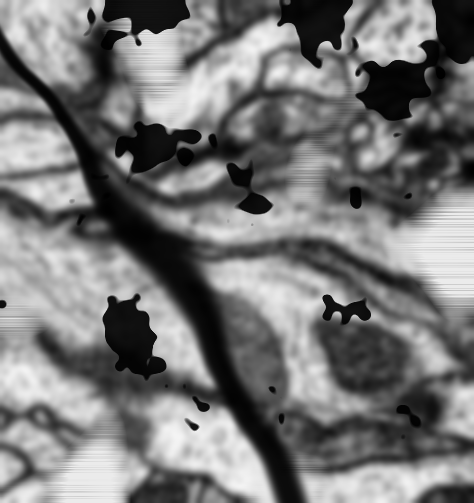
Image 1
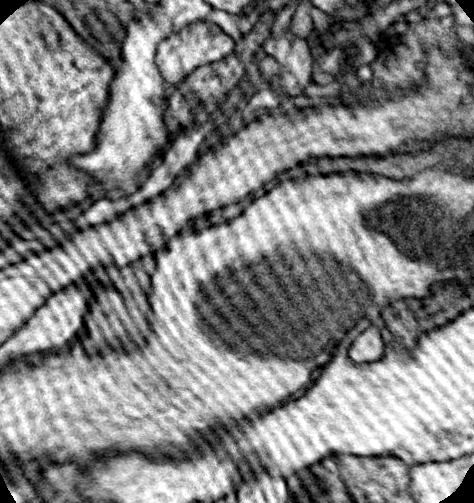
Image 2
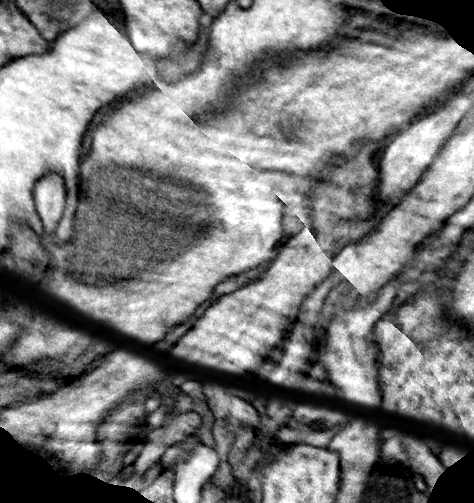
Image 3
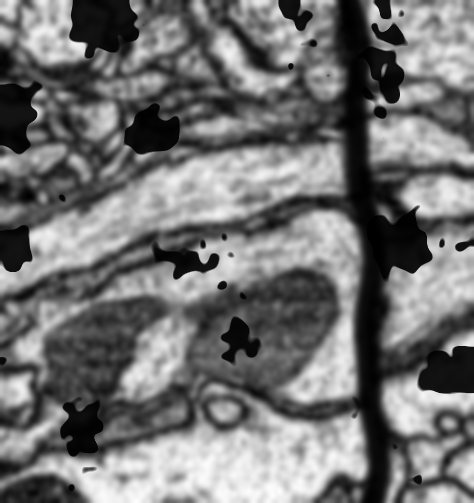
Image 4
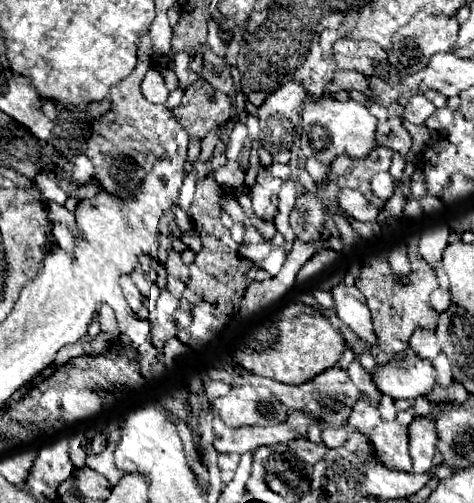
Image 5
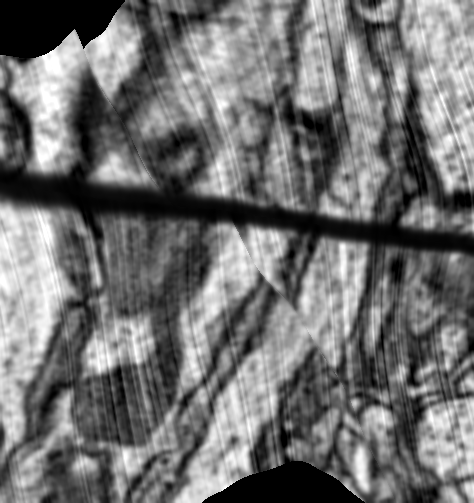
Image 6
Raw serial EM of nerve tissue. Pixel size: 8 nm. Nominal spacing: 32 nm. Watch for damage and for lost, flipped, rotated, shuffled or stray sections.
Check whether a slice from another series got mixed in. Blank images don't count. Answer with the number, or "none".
5

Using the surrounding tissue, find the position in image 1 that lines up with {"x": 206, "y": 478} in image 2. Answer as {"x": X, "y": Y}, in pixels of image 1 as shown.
{"x": 71, "y": 397}

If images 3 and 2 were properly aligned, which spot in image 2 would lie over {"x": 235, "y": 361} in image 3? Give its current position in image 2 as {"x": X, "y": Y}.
{"x": 246, "y": 139}

